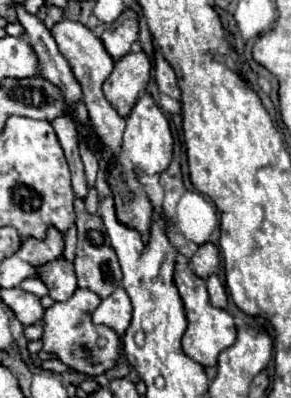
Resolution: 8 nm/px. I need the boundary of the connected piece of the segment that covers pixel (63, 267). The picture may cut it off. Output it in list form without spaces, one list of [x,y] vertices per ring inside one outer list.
[[[64,256],[38,266],[36,276],[38,276],[38,280],[42,280],[46,284],[48,296],[54,302],[68,300],[78,288],[76,286],[76,276],[74,276],[74,264],[68,262]]]

